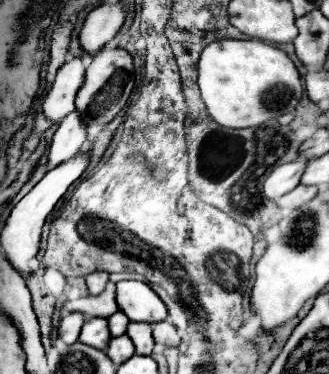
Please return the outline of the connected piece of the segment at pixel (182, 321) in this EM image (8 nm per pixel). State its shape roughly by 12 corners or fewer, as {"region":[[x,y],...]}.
{"region":[[160,285],[152,287],[168,307],[168,323],[184,331],[188,327],[186,311],[168,297]]}

